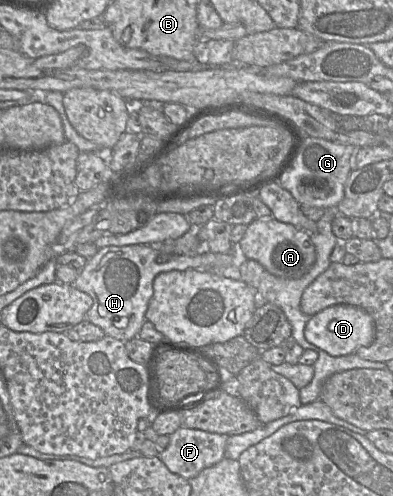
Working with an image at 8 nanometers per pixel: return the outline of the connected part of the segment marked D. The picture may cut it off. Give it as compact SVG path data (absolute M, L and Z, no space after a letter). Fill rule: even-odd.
M337 304L312 315L305 326L304 335L310 343L328 354L342 356L355 353L359 347L370 346L375 339L375 324L366 310L354 305Z

